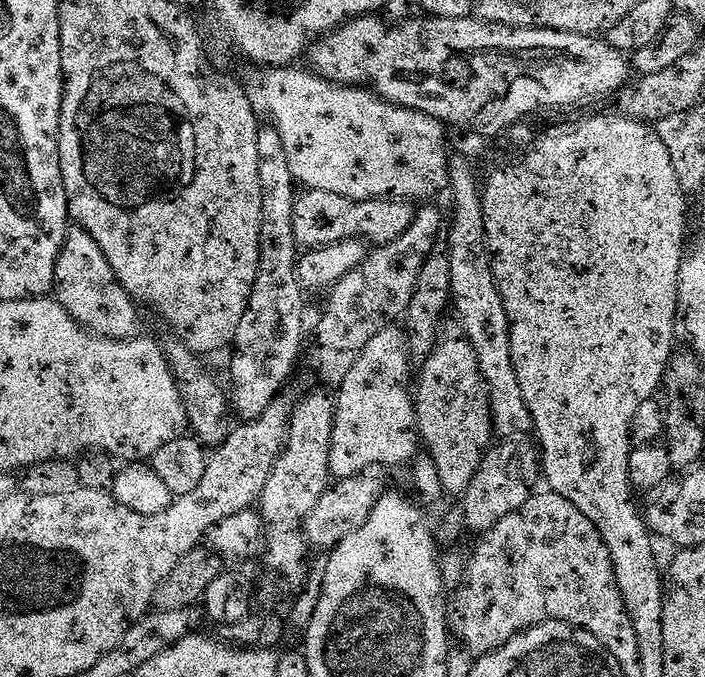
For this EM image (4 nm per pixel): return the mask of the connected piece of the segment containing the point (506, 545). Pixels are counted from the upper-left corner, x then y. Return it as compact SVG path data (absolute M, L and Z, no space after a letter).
M533 491L518 510L498 518L494 526L479 533L477 540L446 612L451 635L457 636L469 653L494 650L515 632L543 620L561 620L590 630L590 622L582 622L582 588L590 590L594 582L602 588L608 582L606 576L594 574L606 570L608 551L594 522L574 502L566 502L562 494Z

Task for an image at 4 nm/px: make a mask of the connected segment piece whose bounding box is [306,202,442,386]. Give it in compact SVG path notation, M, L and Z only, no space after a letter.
M424 202L421 208L417 207L412 213L410 226L402 230L402 234L388 243L375 245L364 255L364 260L354 266L327 293L328 301L324 304L324 313L320 316L320 321L316 324L316 345L312 349L307 349L308 368L316 372L316 376L324 384L339 386L342 378L346 378L346 370L354 366L358 354L362 354L362 346L378 332L378 330L391 325L399 315L400 317L407 311L410 298L413 296L414 285L418 280L418 273L422 268L422 262L435 249L436 235L441 235L440 212L432 205L432 202Z

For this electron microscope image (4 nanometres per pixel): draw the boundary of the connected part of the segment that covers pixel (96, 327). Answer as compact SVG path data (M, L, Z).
M69 227L64 235L58 258L54 262L52 279L54 298L76 319L83 328L97 332L99 336L127 338L141 331L140 316L136 313L137 301L118 282L102 246L86 234L84 228Z

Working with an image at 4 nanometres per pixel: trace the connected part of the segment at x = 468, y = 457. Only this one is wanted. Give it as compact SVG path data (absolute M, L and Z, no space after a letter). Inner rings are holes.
M445 323L439 329L436 342L427 356L423 357L420 377L414 380L414 403L416 406L416 426L419 439L426 447L427 455L431 456L438 470L441 489L449 492L452 498L459 497L466 490L470 478L474 478L474 470L478 470L484 451L493 443L494 429L490 414L490 398L488 387L478 370L478 358L474 354L474 346L464 336L459 323Z

